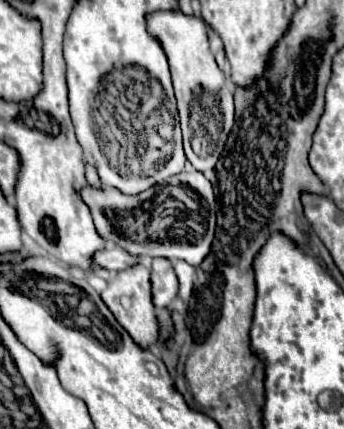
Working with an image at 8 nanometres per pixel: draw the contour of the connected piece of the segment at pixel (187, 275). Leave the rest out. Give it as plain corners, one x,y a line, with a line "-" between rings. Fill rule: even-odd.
174,260
174,270
178,274
178,280
180,280
180,298
184,302
190,300
192,296
192,286
194,286
194,276
196,276
196,270
194,266
190,266
188,262
182,262
182,260

